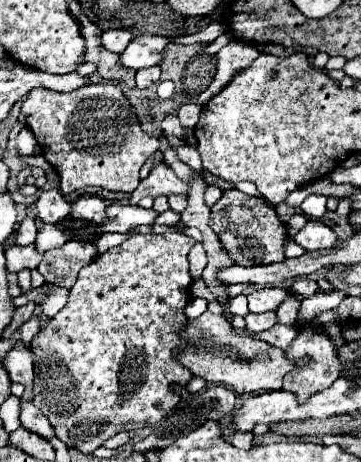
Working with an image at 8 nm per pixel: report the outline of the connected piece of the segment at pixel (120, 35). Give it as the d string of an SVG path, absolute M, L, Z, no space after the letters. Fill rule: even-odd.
M111 29L111 31L105 31L101 35L103 47L107 51L111 51L111 53L121 53L131 39L133 39L133 35L129 31L125 31L125 29Z

